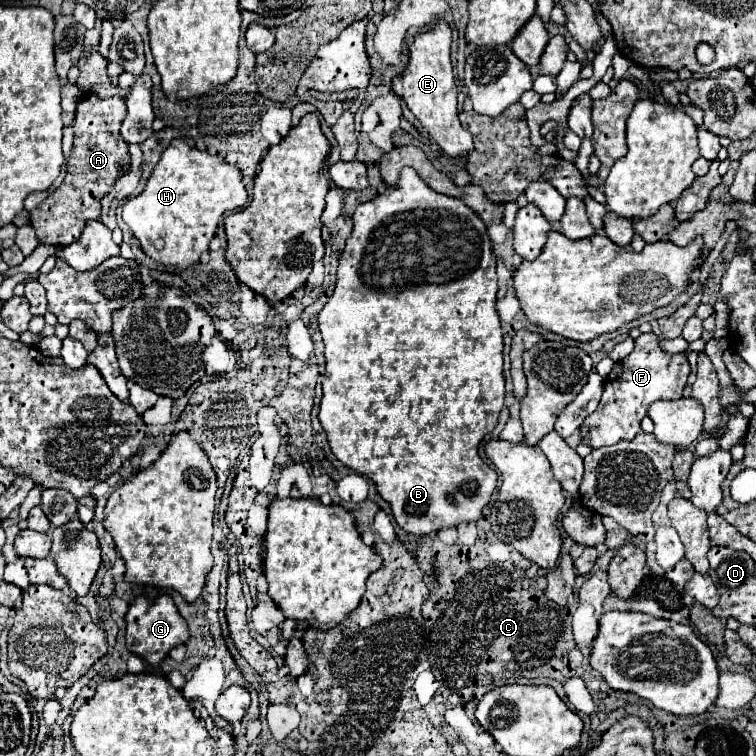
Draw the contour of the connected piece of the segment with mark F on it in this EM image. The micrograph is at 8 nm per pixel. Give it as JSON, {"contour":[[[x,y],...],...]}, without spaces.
{"contour":[[[642,334],[640,338],[636,338],[632,354],[614,364],[610,376],[606,378],[598,410],[590,414],[582,424],[582,436],[588,438],[588,444],[592,448],[612,446],[620,440],[632,440],[638,434],[640,422],[646,416],[650,404],[658,400],[682,398],[688,374],[690,362],[686,358],[686,352],[668,354],[658,346],[656,334]]]}

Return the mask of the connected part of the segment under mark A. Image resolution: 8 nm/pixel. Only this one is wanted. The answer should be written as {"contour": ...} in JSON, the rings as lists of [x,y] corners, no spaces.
{"contour":[[[86,94],[78,102],[74,120],[74,144],[66,164],[66,176],[56,192],[30,212],[30,224],[36,230],[40,244],[68,246],[80,236],[86,220],[96,220],[100,216],[102,196],[108,194],[114,180],[120,178],[130,164],[128,144],[120,138],[120,124],[124,116],[126,104],[120,96],[102,100],[96,94]]]}

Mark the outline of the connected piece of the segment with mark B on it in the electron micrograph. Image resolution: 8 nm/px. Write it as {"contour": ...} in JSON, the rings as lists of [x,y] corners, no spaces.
{"contour":[[[404,168],[400,182],[390,186],[384,194],[376,196],[370,202],[364,202],[356,208],[354,230],[346,240],[346,248],[340,256],[340,266],[336,274],[336,288],[328,298],[326,306],[318,314],[318,326],[324,338],[324,356],[326,356],[326,374],[324,374],[324,396],[320,402],[318,420],[328,436],[332,454],[350,470],[370,478],[378,494],[392,506],[394,520],[398,526],[414,536],[426,536],[442,528],[458,526],[464,522],[476,522],[482,516],[482,508],[490,502],[490,496],[496,488],[496,472],[478,456],[478,444],[486,434],[496,428],[498,414],[504,406],[504,372],[502,372],[502,330],[496,314],[496,256],[492,252],[486,226],[480,216],[462,200],[434,192],[414,168]]]}

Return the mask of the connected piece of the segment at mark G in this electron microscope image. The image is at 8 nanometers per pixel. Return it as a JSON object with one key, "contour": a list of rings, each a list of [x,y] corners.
{"contour":[[[160,596],[154,602],[148,602],[146,598],[136,598],[126,612],[126,622],[128,622],[128,630],[126,630],[128,650],[132,654],[144,658],[152,666],[158,666],[172,648],[184,644],[190,638],[188,626],[184,622],[184,618],[178,614],[176,604],[170,596]]]}

